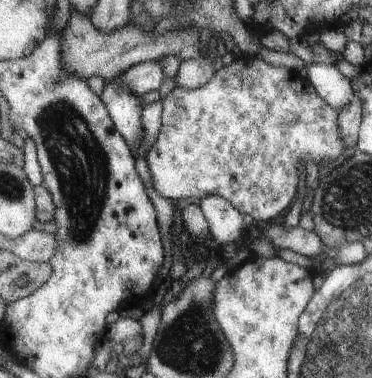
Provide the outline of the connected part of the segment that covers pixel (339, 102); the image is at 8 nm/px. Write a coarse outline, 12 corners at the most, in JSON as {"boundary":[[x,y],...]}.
{"boundary":[[336,64],[308,67],[307,79],[331,107],[350,104],[355,90]]}

